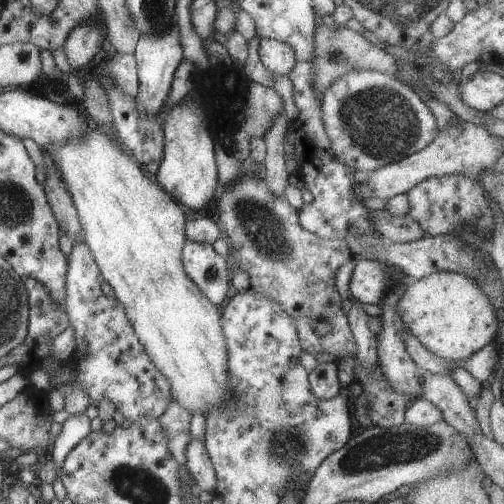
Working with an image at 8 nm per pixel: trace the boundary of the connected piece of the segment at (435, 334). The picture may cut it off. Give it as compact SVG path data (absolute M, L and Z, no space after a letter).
M439 271L412 280L396 304L396 312L407 330L435 356L450 362L468 360L491 343L498 343L502 314L474 279L459 273Z

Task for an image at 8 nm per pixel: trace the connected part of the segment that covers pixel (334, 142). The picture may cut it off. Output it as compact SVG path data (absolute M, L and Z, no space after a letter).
M358 69L326 88L321 100L322 120L330 138L330 152L352 170L372 172L420 152L438 137L432 110L424 100L392 74Z

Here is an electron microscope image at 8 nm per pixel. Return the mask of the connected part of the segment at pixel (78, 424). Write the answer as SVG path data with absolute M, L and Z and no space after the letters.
M86 414L70 415L68 420L62 424L62 432L53 439L49 450L49 458L54 460L60 470L66 456L92 432L91 419Z

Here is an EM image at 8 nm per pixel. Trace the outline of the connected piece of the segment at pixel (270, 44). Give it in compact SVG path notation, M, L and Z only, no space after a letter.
M260 37L259 55L270 76L290 74L296 66L296 52L283 41Z

